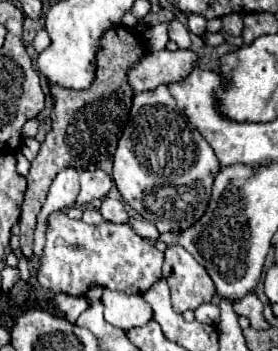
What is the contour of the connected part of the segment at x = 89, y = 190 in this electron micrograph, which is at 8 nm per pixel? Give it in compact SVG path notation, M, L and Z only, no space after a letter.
M85 170L81 174L81 192L77 196L77 204L85 206L93 198L105 198L111 186L113 182L103 170Z

